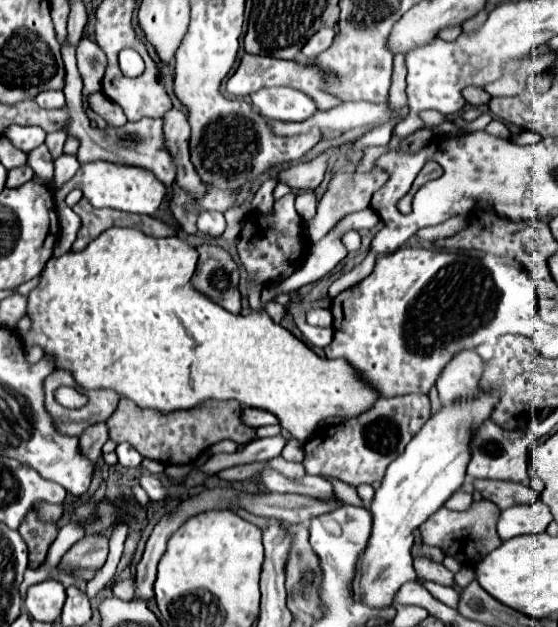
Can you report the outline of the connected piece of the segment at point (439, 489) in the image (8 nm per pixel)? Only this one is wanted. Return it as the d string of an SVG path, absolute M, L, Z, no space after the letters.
M495 391L479 395L479 399L467 399L465 403L451 403L435 413L423 429L407 443L405 451L387 467L381 487L375 491L371 515L373 515L373 533L367 551L363 553L363 579L359 579L359 595L371 607L385 607L393 603L395 593L401 585L409 581L423 583L429 593L449 607L457 607L457 593L453 587L441 583L423 581L413 569L411 547L415 543L413 531L419 529L445 501L461 489L465 479L465 469L471 459L467 443L471 441L471 431L479 419L491 417L491 407L497 403Z

